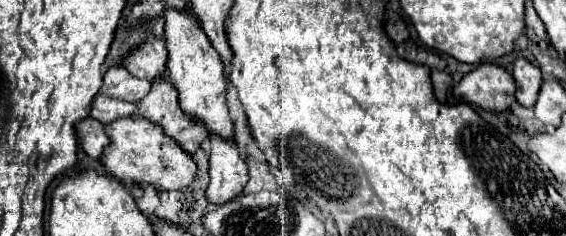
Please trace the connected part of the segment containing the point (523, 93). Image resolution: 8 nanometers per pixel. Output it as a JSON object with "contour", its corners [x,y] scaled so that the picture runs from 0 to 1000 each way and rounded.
{"contour":[[[915,246],[908,263],[908,339],[912,339],[912,415],[922,449],[940,458],[947,441],[954,364],[958,364],[958,331],[954,331],[954,288],[943,280],[940,263],[933,263],[929,246]]]}

